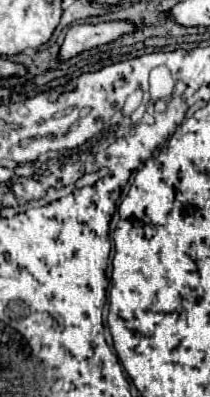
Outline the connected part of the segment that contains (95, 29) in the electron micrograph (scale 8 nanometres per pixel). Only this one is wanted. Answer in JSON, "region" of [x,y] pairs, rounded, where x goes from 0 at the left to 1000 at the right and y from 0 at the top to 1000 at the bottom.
{"region":[[[533,50],[533,55],[467,55],[467,60],[362,60],[333,65],[314,101],[286,121],[276,151],[314,156],[352,141],[381,141],[410,126],[524,111],[600,86],[638,86],[648,60],[619,50]]]}

